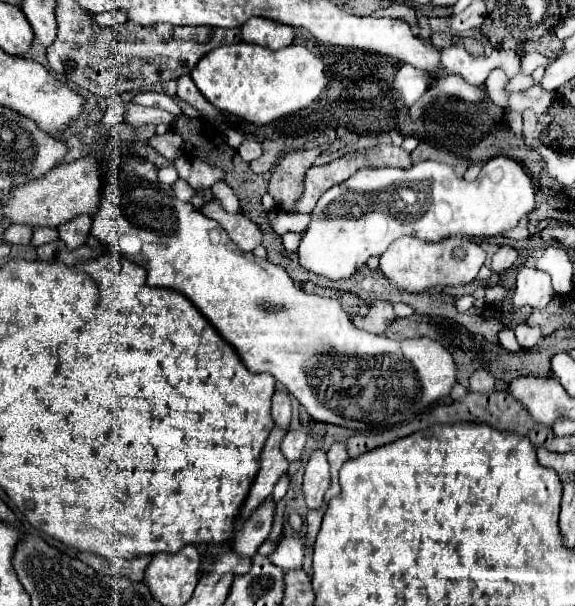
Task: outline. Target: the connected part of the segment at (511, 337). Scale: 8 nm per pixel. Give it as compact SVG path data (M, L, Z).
M512 329L500 331L500 345L502 345L504 349L508 349L508 351L520 351L520 349L522 349L520 343L516 341L516 335L514 335Z

